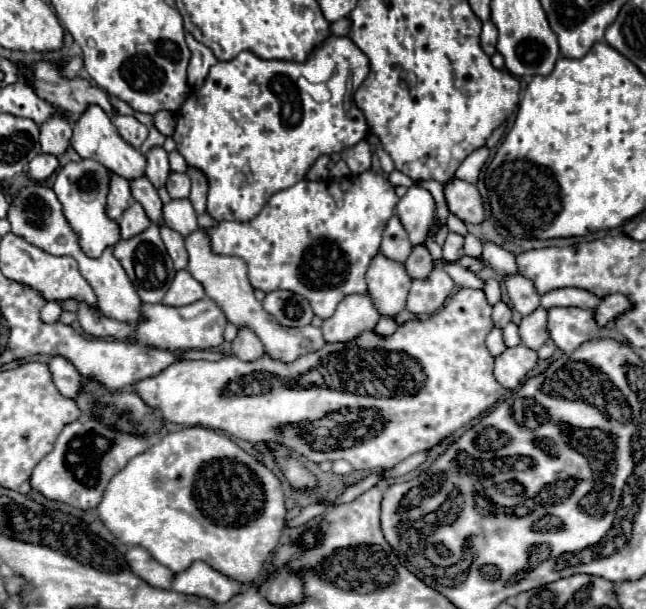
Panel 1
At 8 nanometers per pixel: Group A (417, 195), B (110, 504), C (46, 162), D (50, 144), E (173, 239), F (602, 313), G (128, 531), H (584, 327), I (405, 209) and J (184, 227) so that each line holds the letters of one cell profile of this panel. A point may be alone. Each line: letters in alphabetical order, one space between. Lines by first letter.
A I
B G
C
D
E
F
H
J

